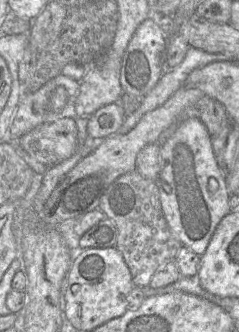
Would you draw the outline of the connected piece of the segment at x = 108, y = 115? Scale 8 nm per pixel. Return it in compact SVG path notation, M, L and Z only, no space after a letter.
M112 103L98 109L88 118L87 133L94 139L105 139L116 134L123 125L126 115L119 103Z

